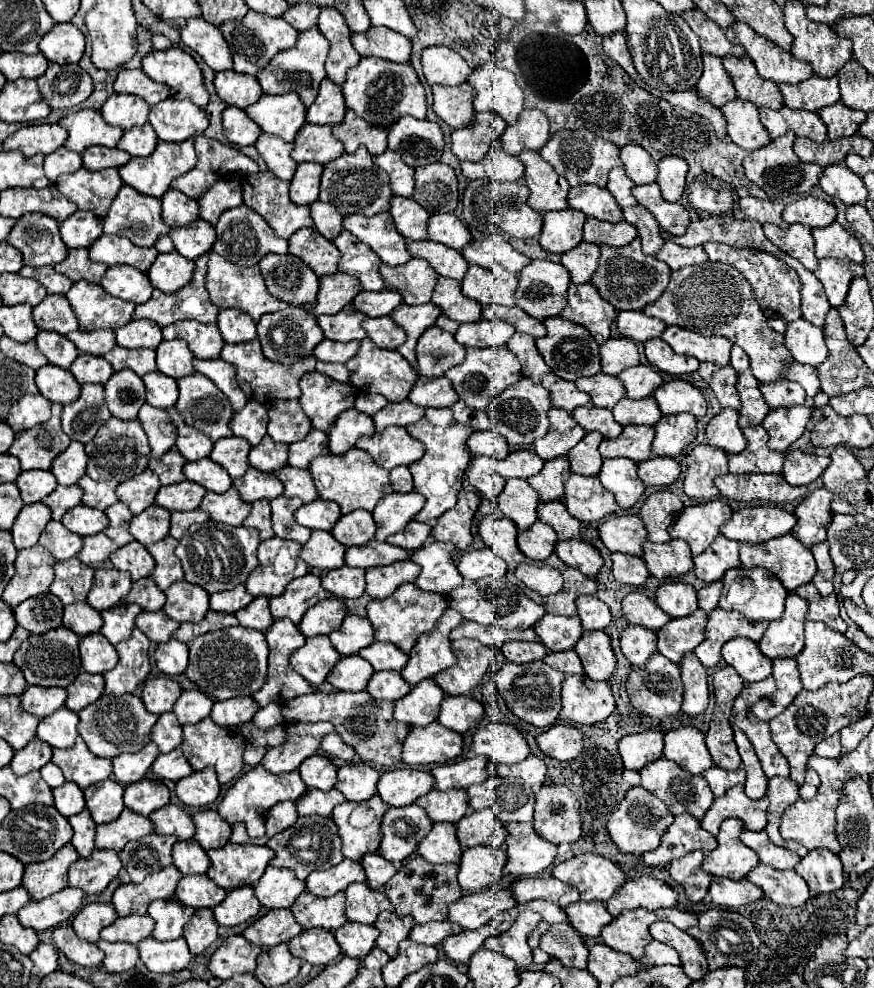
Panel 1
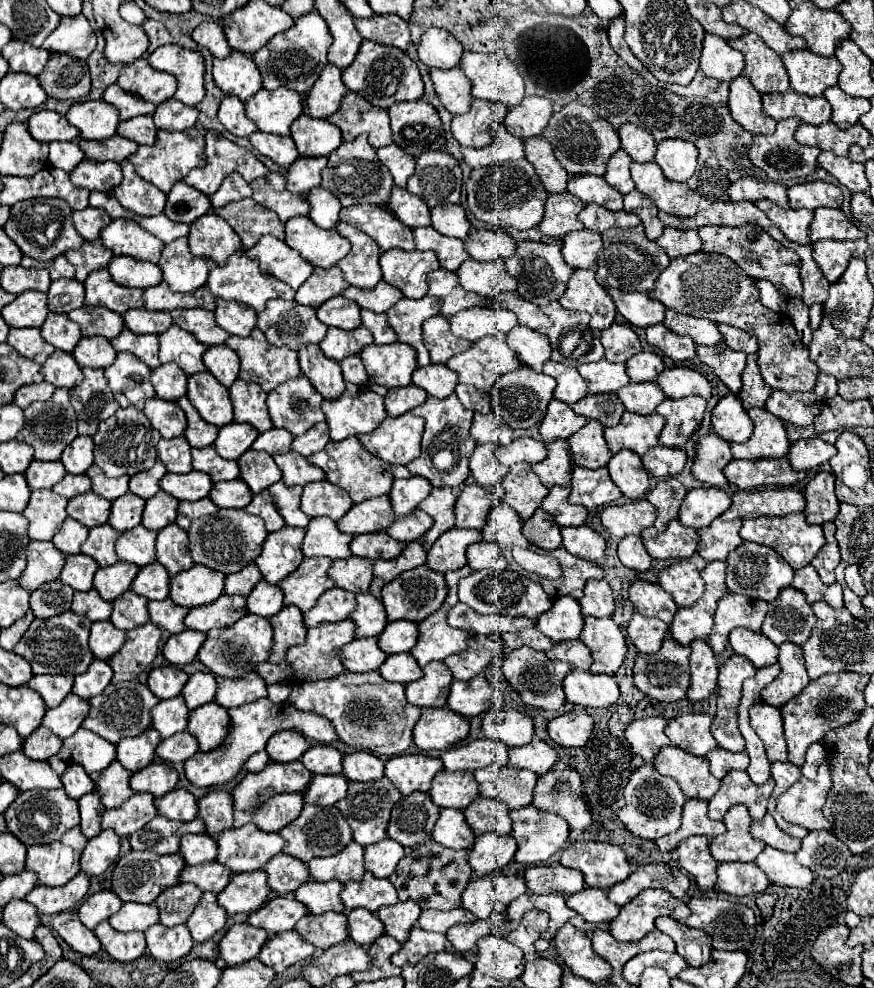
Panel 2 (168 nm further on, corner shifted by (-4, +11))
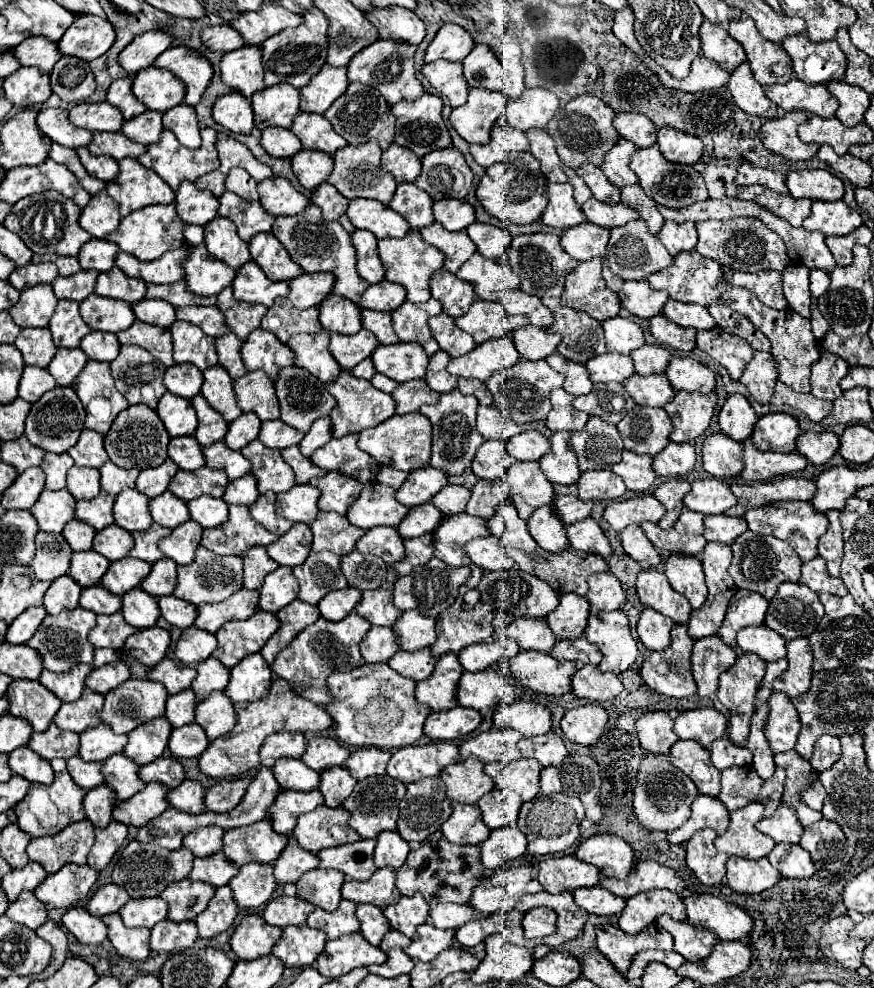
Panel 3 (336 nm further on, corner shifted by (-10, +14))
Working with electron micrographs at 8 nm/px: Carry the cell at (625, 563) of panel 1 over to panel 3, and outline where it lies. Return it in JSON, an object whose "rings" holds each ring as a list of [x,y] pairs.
{"rings":[[[628,525],[622,531],[622,547],[624,551],[638,563],[646,565],[646,567],[656,567],[662,559],[660,553],[654,549],[654,545],[646,539],[644,531],[640,529],[640,525]]]}

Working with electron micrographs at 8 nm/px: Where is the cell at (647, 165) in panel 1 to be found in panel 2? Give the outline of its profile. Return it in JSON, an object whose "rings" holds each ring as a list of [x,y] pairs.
{"rings":[[[622,124],[618,128],[618,136],[622,148],[632,156],[634,162],[648,162],[654,158],[656,140],[648,130],[638,128],[634,124]]]}

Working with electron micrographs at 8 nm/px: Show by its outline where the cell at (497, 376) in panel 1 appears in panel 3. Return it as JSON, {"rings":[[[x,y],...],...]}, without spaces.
{"rings":[[[506,335],[478,345],[466,355],[454,357],[446,369],[456,377],[488,381],[496,371],[516,365],[518,359],[520,355],[514,347],[514,339]]]}

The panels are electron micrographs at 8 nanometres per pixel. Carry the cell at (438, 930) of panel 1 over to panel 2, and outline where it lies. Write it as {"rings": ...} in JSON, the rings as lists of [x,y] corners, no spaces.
{"rings":[[[454,908],[454,910],[424,910],[420,914],[420,928],[428,932],[446,932],[448,928],[464,922],[474,922],[476,916],[464,908]]]}

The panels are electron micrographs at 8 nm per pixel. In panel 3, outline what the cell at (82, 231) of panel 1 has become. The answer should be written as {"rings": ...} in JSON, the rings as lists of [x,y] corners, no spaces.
{"rings":[[[106,191],[94,195],[90,199],[90,205],[86,205],[86,209],[82,209],[80,215],[80,227],[98,239],[104,239],[110,231],[118,227],[118,223],[118,203],[114,203]]]}

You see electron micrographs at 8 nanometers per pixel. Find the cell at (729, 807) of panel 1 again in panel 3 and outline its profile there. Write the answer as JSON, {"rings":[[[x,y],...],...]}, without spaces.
{"rings":[[[750,765],[730,767],[722,771],[722,791],[718,799],[726,805],[728,811],[736,811],[740,807],[746,807],[748,803],[762,803],[766,807],[764,817],[770,817],[780,805],[784,777],[786,773],[780,767],[766,781],[760,779]]]}

